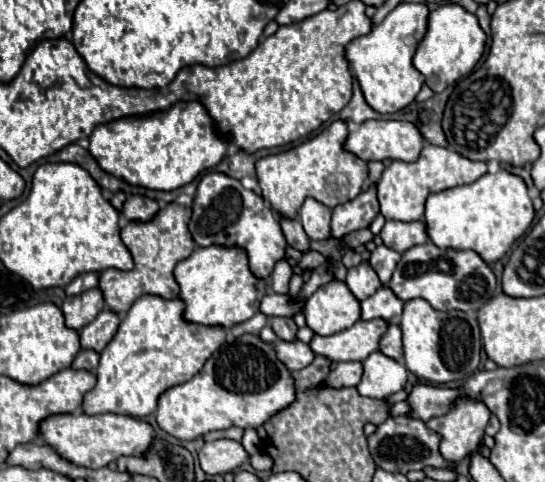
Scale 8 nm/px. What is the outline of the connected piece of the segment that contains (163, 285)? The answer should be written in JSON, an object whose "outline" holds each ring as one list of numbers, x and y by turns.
{"outline":[[178,202,166,204,162,210,156,212,156,216,148,222,128,222,122,228,122,240,130,248,134,258,134,268,128,272,120,272,116,268,108,268,100,274,100,290,104,294,106,306,116,312,124,314,130,310,136,298,144,294,156,294,162,298,176,298,180,294,180,288,174,280,174,266,188,258,196,244,188,232,188,220,192,210,188,206,180,206]]}

